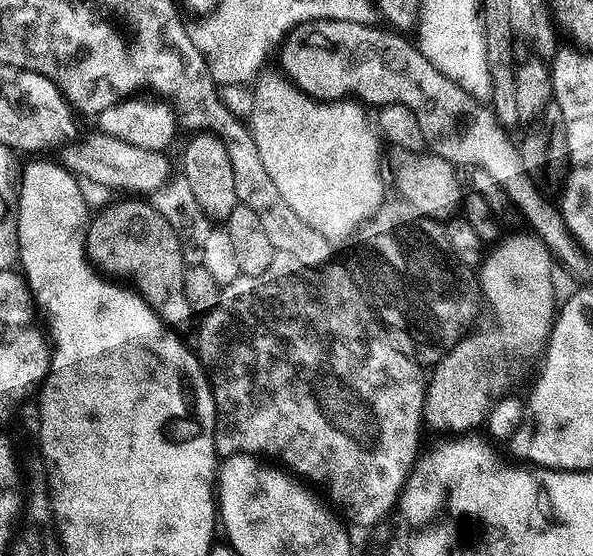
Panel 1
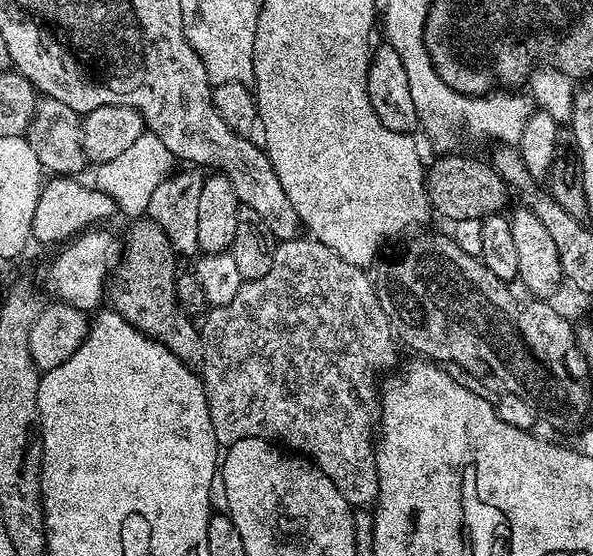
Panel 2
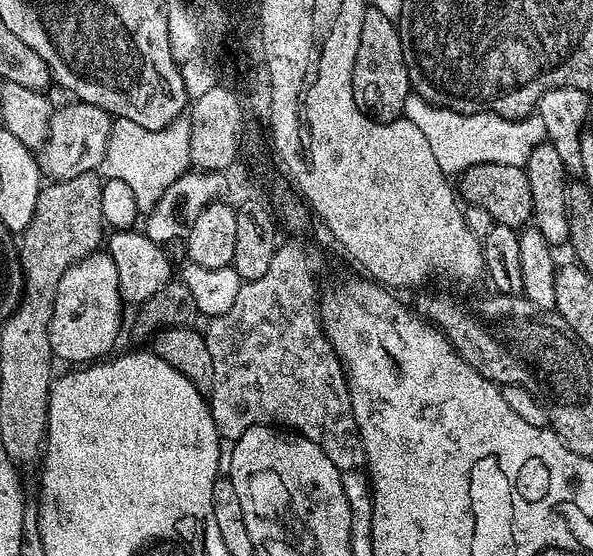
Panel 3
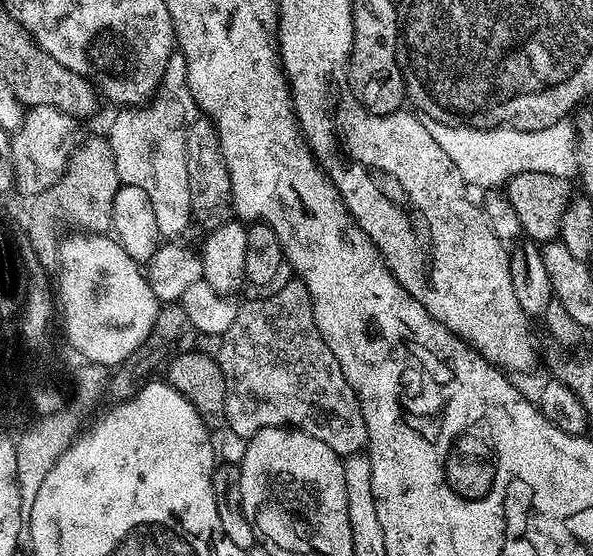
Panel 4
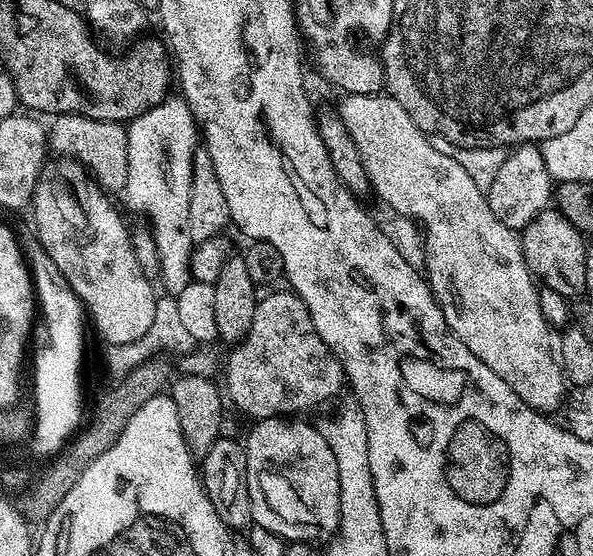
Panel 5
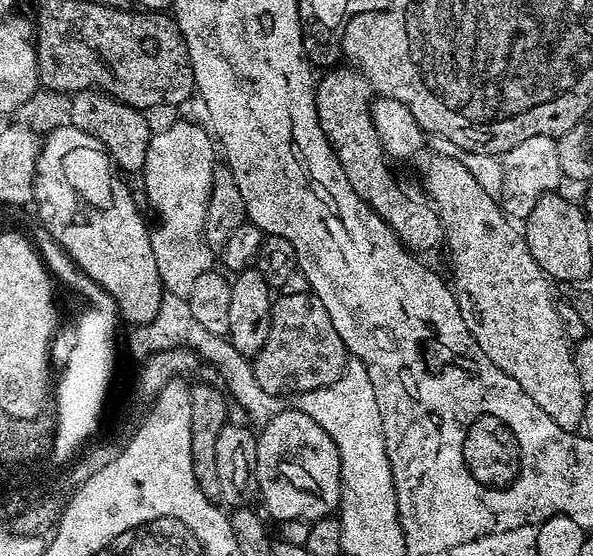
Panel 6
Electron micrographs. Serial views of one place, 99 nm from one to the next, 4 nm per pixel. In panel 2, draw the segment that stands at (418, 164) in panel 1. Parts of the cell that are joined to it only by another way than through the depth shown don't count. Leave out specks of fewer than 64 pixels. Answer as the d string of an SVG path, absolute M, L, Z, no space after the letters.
M444 156L427 169L428 197L431 207L441 212L448 222L460 219L484 220L503 213L508 204L510 189L487 159L475 160L472 156Z

